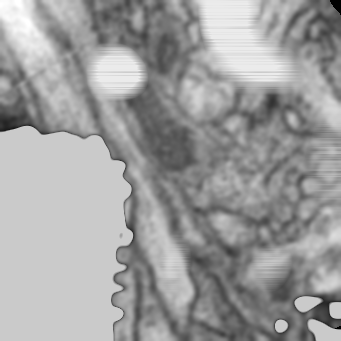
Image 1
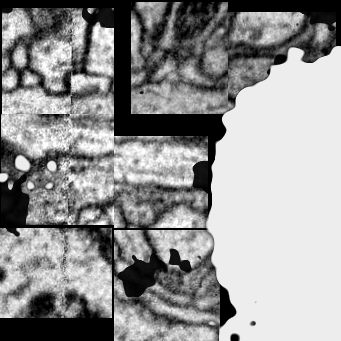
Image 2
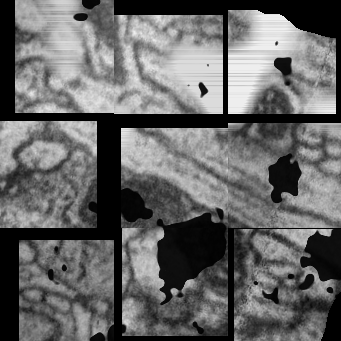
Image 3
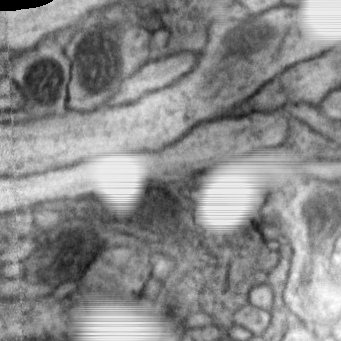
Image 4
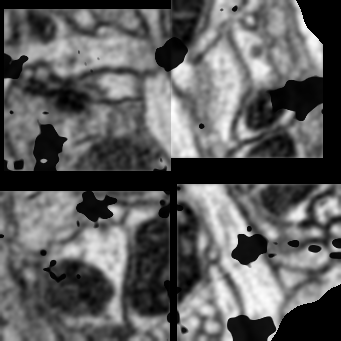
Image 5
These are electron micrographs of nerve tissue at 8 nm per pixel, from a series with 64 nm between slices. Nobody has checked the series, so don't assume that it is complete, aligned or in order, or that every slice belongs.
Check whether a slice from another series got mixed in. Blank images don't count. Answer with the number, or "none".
none

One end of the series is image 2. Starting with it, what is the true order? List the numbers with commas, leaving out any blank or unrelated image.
2, 1, 4, 3, 5

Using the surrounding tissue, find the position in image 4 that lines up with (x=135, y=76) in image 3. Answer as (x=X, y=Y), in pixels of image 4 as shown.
(x=185, y=86)

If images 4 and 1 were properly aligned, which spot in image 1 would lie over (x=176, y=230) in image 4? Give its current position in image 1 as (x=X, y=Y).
(x=208, y=155)

